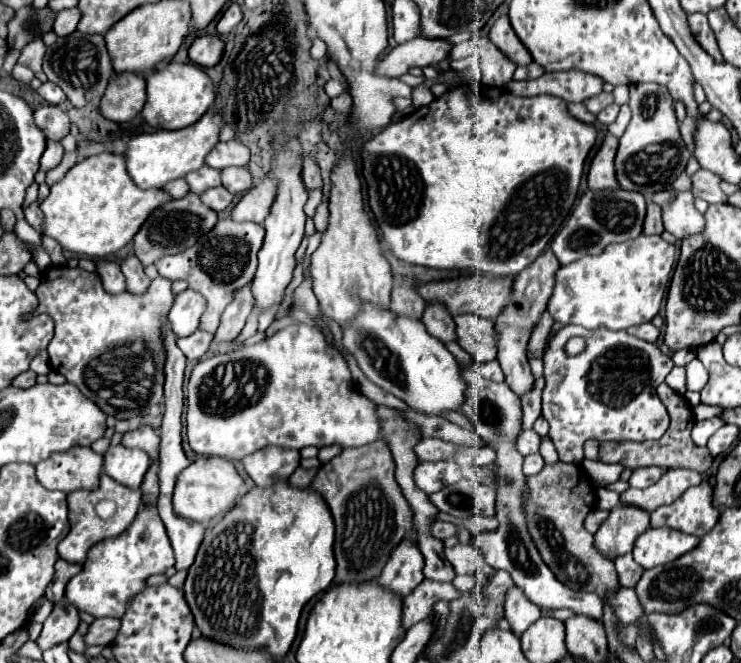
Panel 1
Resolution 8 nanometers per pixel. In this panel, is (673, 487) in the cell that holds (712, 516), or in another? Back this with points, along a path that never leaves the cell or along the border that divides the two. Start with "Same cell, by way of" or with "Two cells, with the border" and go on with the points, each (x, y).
Two cells, with the border (650, 513), (653, 513), (661, 506), (673, 504), (675, 500), (678, 500), (683, 495), (683, 492), (686, 492), (693, 486), (698, 486), (704, 481)

